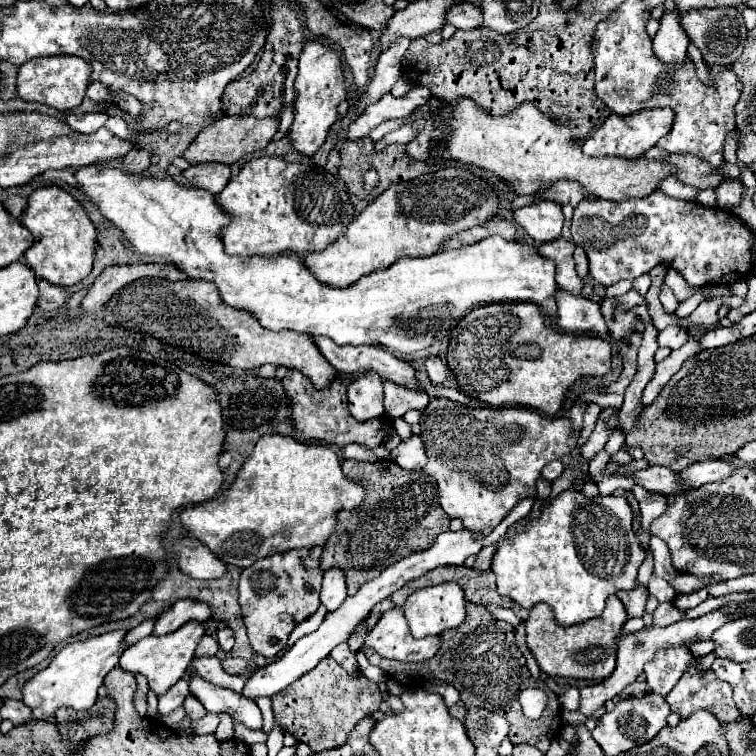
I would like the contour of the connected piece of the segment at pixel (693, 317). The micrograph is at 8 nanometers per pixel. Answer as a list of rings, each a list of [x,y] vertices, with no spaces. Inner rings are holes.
[[[704,300],[688,318],[683,318],[680,321],[682,326],[697,326],[704,325],[708,328],[716,326],[718,322],[718,300]]]

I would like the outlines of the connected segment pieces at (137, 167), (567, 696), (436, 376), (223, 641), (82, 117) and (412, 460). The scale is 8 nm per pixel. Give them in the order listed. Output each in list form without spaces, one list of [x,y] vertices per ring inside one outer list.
[[[134,146],[126,156],[124,156],[124,168],[130,168],[130,172],[142,172],[150,166],[150,150],[142,146]]]
[[[568,688],[562,696],[560,696],[560,706],[562,706],[562,710],[578,710],[578,706],[580,706],[580,694],[578,694],[578,688]]]
[[[426,358],[424,366],[426,366],[428,378],[432,380],[432,384],[436,384],[436,386],[444,384],[444,380],[448,376],[448,366],[440,358]]]
[[[220,628],[216,634],[216,640],[224,652],[230,652],[234,646],[234,634],[230,632],[230,628]]]
[[[92,112],[92,114],[70,114],[66,118],[66,124],[76,130],[76,132],[84,132],[84,134],[90,134],[90,132],[96,132],[98,128],[104,126],[104,122],[108,120],[106,114],[102,112]]]
[[[412,436],[404,442],[400,442],[394,450],[392,450],[392,458],[398,466],[406,468],[406,470],[422,470],[428,462],[426,456],[426,448],[422,444],[422,440],[418,436]]]

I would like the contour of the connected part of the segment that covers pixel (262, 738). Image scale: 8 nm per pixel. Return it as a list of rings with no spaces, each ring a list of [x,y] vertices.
[[[230,716],[232,718],[232,724],[234,724],[234,738],[236,740],[240,740],[240,742],[244,742],[246,746],[250,746],[250,744],[254,744],[254,742],[264,742],[267,741],[267,736],[264,732],[256,732],[256,730],[250,730],[250,728],[246,728],[242,722],[238,722],[234,716]]]

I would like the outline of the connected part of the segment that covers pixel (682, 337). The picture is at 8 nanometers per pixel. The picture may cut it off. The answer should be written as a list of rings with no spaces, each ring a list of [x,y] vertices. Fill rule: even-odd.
[[[664,328],[658,332],[658,346],[678,350],[682,344],[688,342],[688,332],[682,328]]]

